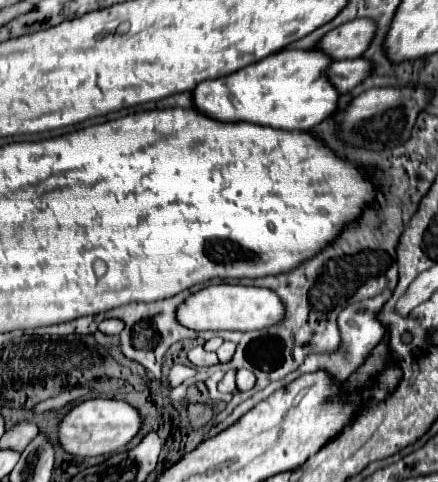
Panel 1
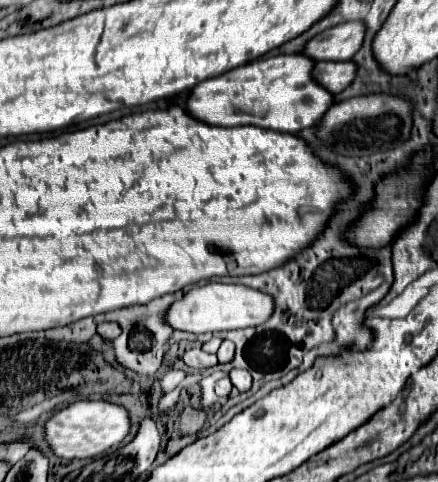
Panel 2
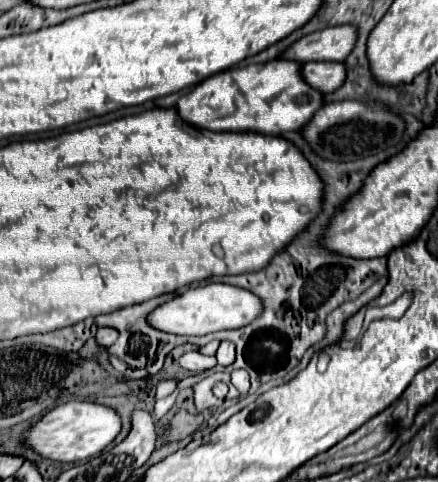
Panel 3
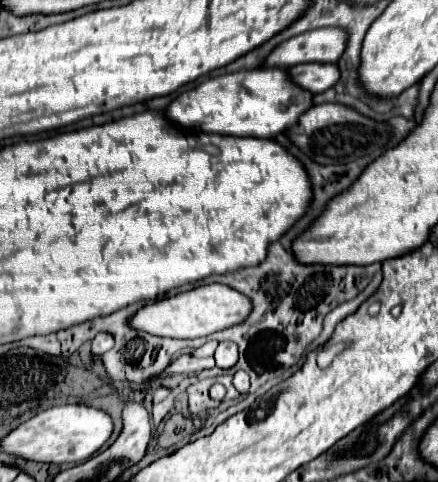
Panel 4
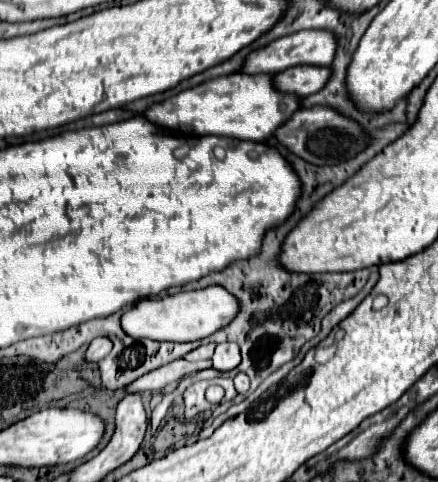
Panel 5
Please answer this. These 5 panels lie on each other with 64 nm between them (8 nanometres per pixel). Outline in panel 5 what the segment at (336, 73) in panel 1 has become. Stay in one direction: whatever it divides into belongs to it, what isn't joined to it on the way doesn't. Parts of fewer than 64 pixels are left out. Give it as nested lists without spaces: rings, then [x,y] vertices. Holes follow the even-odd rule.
[[[300,66],[300,68],[288,68],[284,72],[278,72],[274,80],[276,80],[276,88],[282,92],[310,96],[320,92],[320,88],[324,88],[324,84],[328,82],[328,72],[332,72],[332,68]]]

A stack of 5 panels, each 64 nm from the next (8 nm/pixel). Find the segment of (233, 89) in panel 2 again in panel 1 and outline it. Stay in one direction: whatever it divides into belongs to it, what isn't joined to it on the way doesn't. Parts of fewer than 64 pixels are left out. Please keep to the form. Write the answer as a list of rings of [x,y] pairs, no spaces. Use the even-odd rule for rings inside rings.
[[[316,48],[282,50],[240,72],[198,84],[192,92],[194,106],[222,122],[242,120],[280,130],[310,130],[336,112],[338,92],[324,80],[324,64],[328,56],[320,56]]]

